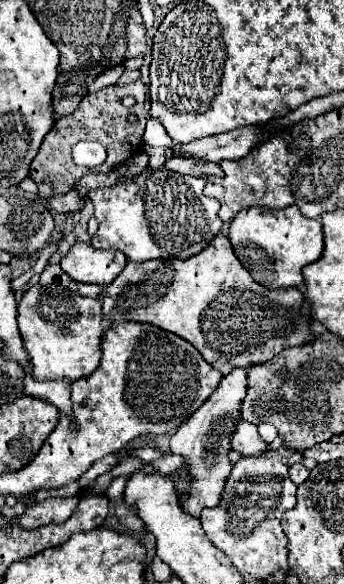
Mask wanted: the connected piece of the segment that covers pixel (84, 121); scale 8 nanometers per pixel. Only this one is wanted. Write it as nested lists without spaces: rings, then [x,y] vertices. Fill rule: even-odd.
[[[140,79],[130,83],[130,85],[124,85],[124,87],[104,87],[104,89],[96,91],[96,93],[84,95],[82,101],[80,101],[80,107],[74,113],[70,113],[70,115],[62,117],[60,121],[56,121],[54,127],[44,137],[38,155],[30,163],[30,179],[36,181],[36,185],[40,189],[40,195],[50,197],[54,193],[66,193],[66,191],[70,191],[74,187],[74,183],[82,175],[88,173],[88,167],[78,167],[74,163],[74,159],[72,159],[72,145],[78,143],[78,141],[104,143],[104,147],[108,151],[108,157],[106,157],[104,165],[96,167],[94,171],[110,173],[114,167],[118,167],[122,161],[126,161],[130,155],[134,155],[134,151],[136,151],[136,125],[132,125],[128,121],[128,115],[132,115],[132,113],[138,117],[138,151],[140,151],[140,137],[142,137],[146,121],[150,117],[146,105],[144,105],[146,95],[148,95],[148,89]],[[124,95],[132,95],[136,99],[136,105],[132,109],[120,105],[120,99]]]

